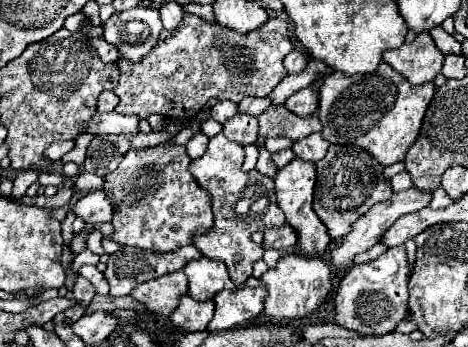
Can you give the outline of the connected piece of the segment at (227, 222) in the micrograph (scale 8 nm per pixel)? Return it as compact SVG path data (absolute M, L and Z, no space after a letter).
M223 133L215 135L209 139L207 151L203 157L193 159L189 163L189 171L195 177L195 181L199 183L199 187L205 187L205 191L211 195L211 209L213 209L213 229L209 229L209 233L197 235L193 237L193 245L209 259L221 259L231 275L231 281L239 287L243 285L249 277L251 277L251 267L255 261L259 261L263 257L263 247L255 245L251 241L251 235L255 231L261 231L265 227L281 227L285 223L285 215L281 213L277 201L275 201L275 193L273 193L273 179L267 175L261 175L259 171L249 171L245 173L241 169L243 165L243 147L229 141Z

